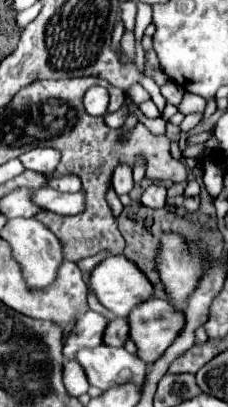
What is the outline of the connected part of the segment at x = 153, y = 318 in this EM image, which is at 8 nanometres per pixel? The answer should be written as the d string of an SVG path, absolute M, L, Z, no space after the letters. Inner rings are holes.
M155 297L131 311L129 327L131 339L139 349L139 359L151 365L183 331L185 311Z

